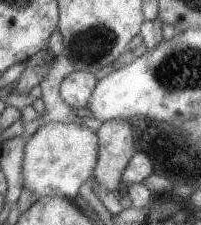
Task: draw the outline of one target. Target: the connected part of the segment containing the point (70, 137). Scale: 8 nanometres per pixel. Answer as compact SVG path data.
M43 123L33 136L25 136L25 159L23 159L23 189L37 199L63 197L74 200L79 187L93 176L99 159L97 130L77 123Z

